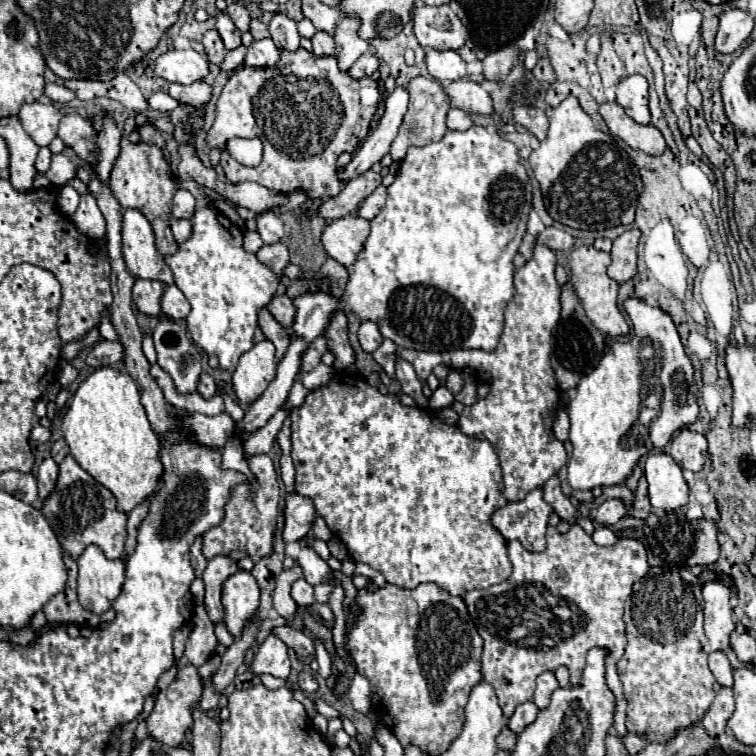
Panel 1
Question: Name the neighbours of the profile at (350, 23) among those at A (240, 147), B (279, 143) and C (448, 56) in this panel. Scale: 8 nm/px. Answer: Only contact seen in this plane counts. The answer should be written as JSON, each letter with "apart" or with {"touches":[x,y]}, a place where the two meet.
{"A":"apart","B":{"touches":[338,64]},"C":"apart"}

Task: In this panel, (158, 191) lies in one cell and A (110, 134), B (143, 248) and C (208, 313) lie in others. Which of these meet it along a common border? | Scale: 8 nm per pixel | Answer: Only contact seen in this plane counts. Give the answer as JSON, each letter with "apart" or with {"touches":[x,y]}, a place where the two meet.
{"A":{"touches":[116,160]},"B":{"touches":[149,224]},"C":{"touches":[172,252]}}

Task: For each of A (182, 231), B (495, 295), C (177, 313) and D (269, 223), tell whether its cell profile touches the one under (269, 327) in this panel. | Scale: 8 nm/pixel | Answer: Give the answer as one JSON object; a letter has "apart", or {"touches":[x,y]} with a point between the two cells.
{"A":"apart","B":{"touches":[286,346]},"C":"apart","D":"apart"}

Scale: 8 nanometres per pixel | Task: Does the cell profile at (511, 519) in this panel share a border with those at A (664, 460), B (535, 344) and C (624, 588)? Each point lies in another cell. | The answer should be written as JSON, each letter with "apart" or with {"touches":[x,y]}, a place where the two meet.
{"A":"apart","B":{"touches":[525,495]},"C":{"touches":[528,548]}}

